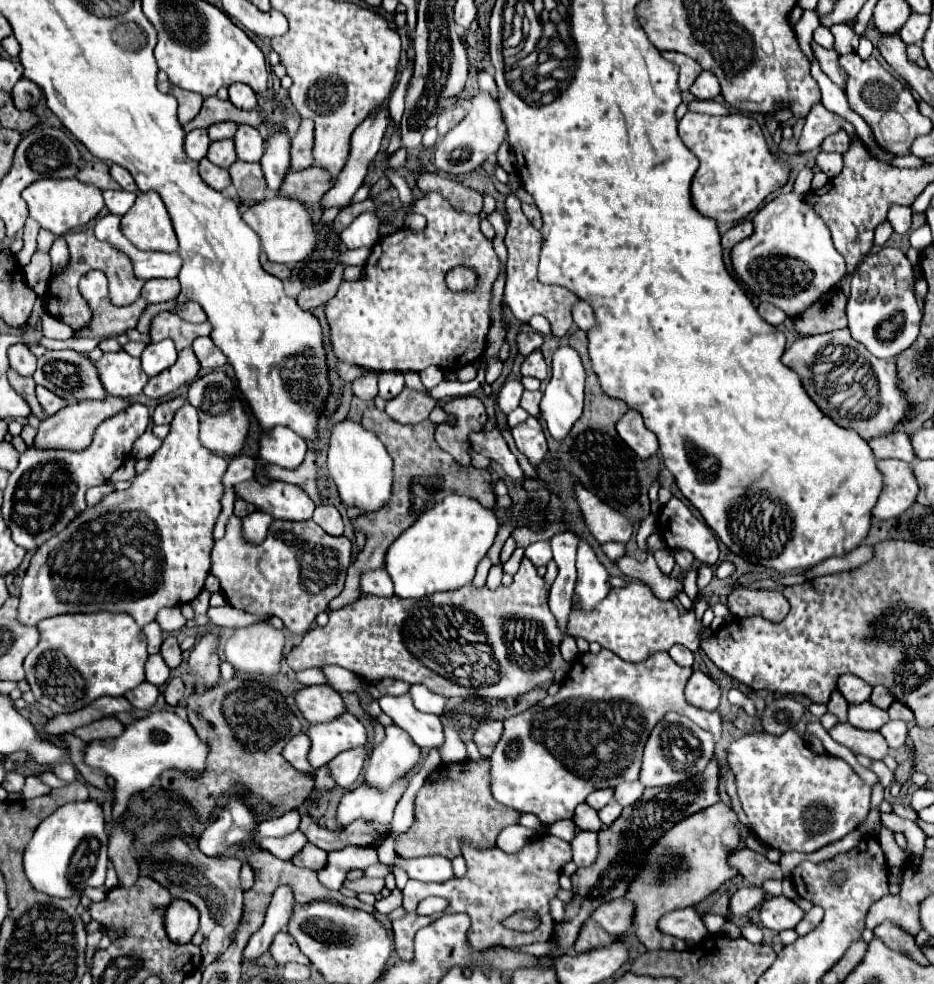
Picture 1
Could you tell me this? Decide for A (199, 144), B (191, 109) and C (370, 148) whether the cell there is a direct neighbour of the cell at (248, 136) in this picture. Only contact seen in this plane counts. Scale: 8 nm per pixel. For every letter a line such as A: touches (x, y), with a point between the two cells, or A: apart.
A: apart
B: apart
C: apart

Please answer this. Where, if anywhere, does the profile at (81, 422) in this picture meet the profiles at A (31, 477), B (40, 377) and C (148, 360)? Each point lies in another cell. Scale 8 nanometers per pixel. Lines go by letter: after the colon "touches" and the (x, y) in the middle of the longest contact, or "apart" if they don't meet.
A: touches (91, 439)
B: touches (89, 399)
C: apart

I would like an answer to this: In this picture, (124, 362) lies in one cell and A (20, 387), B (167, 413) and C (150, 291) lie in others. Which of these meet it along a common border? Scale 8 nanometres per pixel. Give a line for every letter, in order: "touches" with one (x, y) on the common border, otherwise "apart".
A: apart
B: apart
C: apart

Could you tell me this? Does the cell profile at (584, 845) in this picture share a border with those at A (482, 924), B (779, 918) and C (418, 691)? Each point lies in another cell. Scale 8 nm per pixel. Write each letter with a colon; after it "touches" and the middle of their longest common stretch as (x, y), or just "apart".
A: touches (571, 851)
B: apart
C: apart

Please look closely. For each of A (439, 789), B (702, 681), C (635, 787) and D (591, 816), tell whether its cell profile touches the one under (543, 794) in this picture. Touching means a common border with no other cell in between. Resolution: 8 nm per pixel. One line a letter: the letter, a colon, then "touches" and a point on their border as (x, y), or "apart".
A: touches (492, 794)
B: touches (689, 702)
C: touches (626, 781)
D: touches (575, 809)

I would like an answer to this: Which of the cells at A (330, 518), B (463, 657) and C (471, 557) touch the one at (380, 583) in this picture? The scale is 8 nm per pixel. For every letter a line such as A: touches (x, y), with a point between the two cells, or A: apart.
A: apart
B: touches (377, 595)
C: touches (391, 580)

